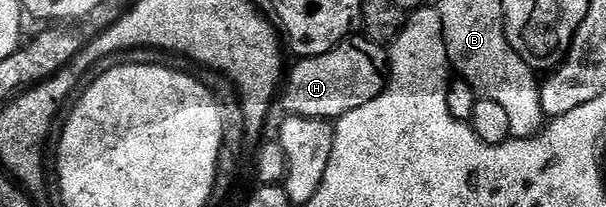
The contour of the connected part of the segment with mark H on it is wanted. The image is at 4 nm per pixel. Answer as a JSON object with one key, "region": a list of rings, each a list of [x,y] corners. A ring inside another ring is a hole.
{"region":[[[353,36],[338,43],[322,56],[299,59],[297,66],[287,71],[282,86],[284,114],[297,114],[303,118],[339,120],[346,112],[370,104],[383,92],[390,77],[390,54],[381,43],[372,42],[367,36]]]}

